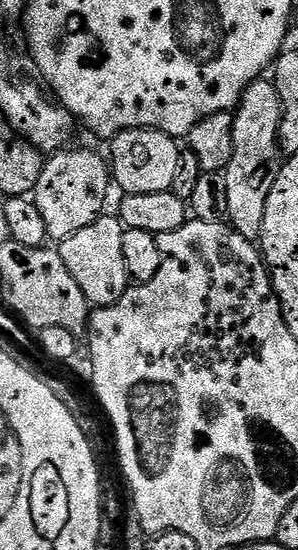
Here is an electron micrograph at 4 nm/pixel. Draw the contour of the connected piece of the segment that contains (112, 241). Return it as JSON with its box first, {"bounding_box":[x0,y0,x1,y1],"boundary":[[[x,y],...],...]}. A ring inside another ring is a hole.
{"bounding_box":[59,217,131,299],"boundary":[[[102,217],[95,220],[87,229],[79,229],[71,237],[60,240],[59,250],[67,269],[71,269],[71,277],[79,281],[79,289],[83,289],[86,299],[110,298],[109,291],[117,290],[117,293],[124,293],[129,290],[131,280],[127,273],[127,265],[123,261],[123,237],[126,228],[120,218]]]}

